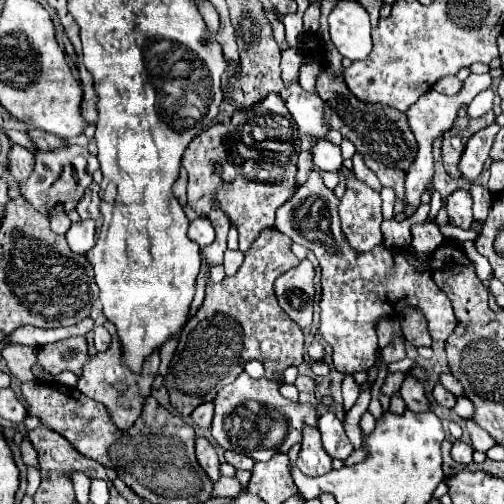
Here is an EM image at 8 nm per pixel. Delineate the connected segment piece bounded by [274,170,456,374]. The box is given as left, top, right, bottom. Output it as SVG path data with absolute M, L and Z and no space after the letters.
M314 170L310 172L308 180L292 194L292 200L286 200L276 210L274 226L284 232L288 238L292 238L298 244L304 244L308 250L314 252L314 256L320 262L322 268L322 322L320 322L320 334L322 338L332 346L332 358L334 368L342 374L354 374L362 370L370 370L374 366L374 354L376 354L376 322L382 316L400 314L406 308L420 308L428 320L428 330L434 340L446 340L456 326L456 318L452 312L452 304L446 298L446 294L434 284L430 270L416 270L408 264L408 254L404 252L392 252L384 244L378 244L370 252L354 252L348 246L346 236L340 230L340 218L338 218L338 198L330 188L324 186L322 176Z

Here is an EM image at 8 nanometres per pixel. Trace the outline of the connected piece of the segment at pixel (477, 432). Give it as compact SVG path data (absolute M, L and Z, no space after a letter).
M466 418L466 430L468 430L468 434L470 434L470 442L472 442L474 450L486 452L488 448L492 448L492 446L496 444L496 442L488 436L488 432L484 432L480 426L474 424L472 418Z

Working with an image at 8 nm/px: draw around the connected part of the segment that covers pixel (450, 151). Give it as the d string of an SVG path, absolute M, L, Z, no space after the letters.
M466 108L458 112L458 118L456 118L454 126L442 136L442 162L444 162L446 172L452 178L460 178L458 162L460 162L460 156L462 156L470 136L474 132L490 126L492 122L494 122L494 112L488 112L488 114L484 114L476 120L466 118Z

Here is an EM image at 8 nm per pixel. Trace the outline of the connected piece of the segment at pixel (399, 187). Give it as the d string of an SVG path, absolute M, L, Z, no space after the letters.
M364 156L364 162L368 164L370 170L374 170L374 174L380 178L382 186L392 186L396 190L396 196L400 200L404 200L404 172L400 168L394 168L394 166L386 166L382 162L376 162L374 158L368 158Z

